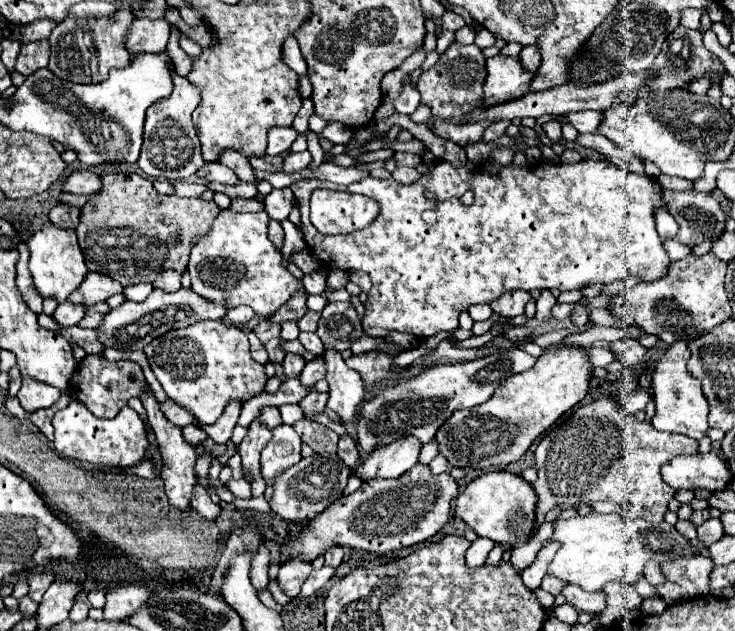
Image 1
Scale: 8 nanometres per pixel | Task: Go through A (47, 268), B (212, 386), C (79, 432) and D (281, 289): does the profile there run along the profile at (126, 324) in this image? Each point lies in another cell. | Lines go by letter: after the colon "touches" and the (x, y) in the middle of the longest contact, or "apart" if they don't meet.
A: apart
B: touches (181, 328)
C: apart
D: touches (209, 300)

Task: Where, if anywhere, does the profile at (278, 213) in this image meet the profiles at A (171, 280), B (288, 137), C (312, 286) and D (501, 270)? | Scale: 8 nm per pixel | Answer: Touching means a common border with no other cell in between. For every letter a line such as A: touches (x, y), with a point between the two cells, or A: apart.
A: apart
B: apart
C: apart
D: touches (292, 192)

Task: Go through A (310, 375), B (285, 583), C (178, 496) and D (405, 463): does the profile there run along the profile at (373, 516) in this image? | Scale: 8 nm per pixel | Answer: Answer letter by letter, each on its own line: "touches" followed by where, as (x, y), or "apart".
A: apart
B: touches (296, 560)
C: apart
D: touches (390, 478)

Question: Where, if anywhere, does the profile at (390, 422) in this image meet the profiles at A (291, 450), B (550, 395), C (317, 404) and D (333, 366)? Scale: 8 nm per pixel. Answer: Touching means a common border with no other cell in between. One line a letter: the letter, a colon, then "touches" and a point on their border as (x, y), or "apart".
A: apart
B: touches (484, 401)
C: apart
D: touches (359, 408)

